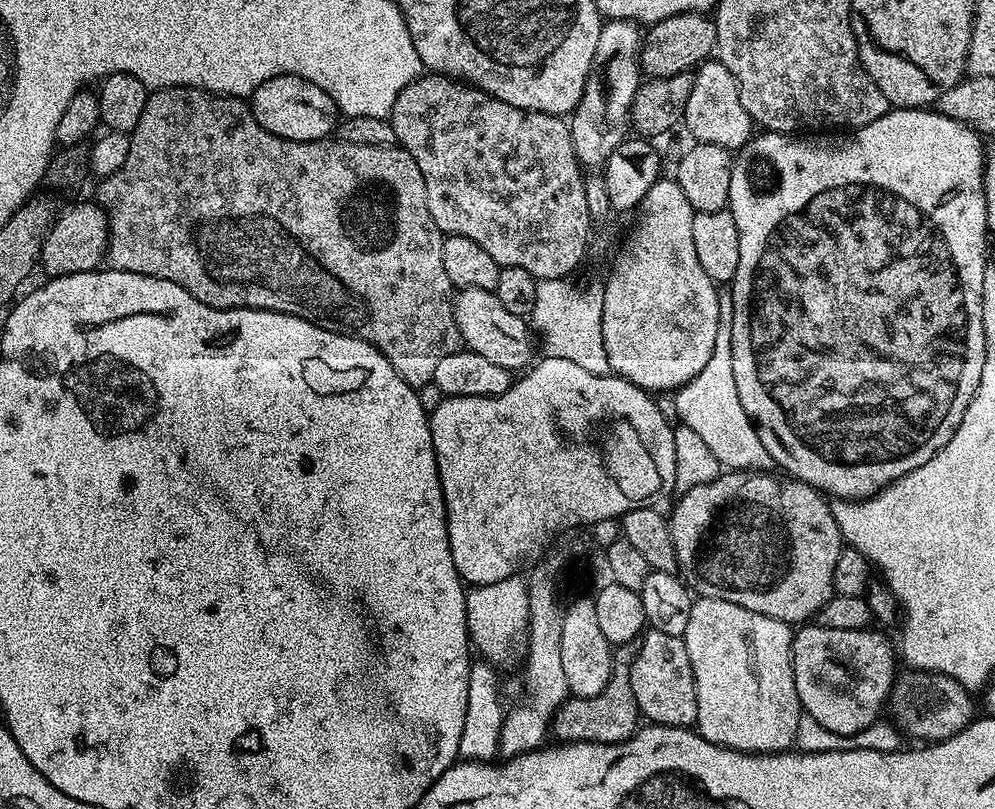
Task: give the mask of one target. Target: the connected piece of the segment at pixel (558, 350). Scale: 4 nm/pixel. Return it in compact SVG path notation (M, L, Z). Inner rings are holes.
M568 278L563 280L537 280L538 295L530 317L531 327L537 337L540 335L544 339L545 349L543 351L547 355L554 358L570 358L570 362L578 362L578 366L582 366L582 370L590 370L590 374L607 376L610 369L606 358L606 346L602 342L602 298L604 297L604 289L599 283L588 284L583 288L580 284L571 284L572 282Z

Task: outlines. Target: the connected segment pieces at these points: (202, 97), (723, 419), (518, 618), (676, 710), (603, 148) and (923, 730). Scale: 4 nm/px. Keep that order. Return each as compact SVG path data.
M158 88L149 91L146 107L142 110L142 118L138 118L138 126L134 126L134 130L130 133L130 154L126 154L126 162L122 162L122 166L118 166L118 170L114 170L114 174L103 177L99 183L94 200L105 212L105 216L108 219L106 260L108 264L109 262L112 263L109 265L117 272L146 274L150 278L162 278L166 282L174 282L178 286L182 286L182 290L194 294L194 298L198 298L198 302L202 302L211 308L257 308L258 310L270 310L271 312L285 312L291 316L308 320L311 324L321 324L322 327L331 332L351 333L351 335L357 336L358 339L367 340L369 344L373 344L386 358L386 362L390 362L390 366L394 366L394 370L398 375L408 385L417 390L423 384L432 383L434 366L439 360L446 358L446 354L454 354L461 351L462 341L460 339L460 331L456 325L456 313L454 311L454 289L450 278L446 274L446 265L442 263L442 246L444 245L445 235L438 230L438 226L434 226L434 218L430 218L430 206L426 206L426 182L422 182L422 170L418 170L418 162L414 162L414 158L410 158L410 154L405 148L399 146L390 148L386 146L354 146L350 142L342 142L338 138L294 142L286 138L278 138L266 131L252 116L251 107L239 96L221 96L201 88Z
M731 287L719 289L718 298L718 338L714 338L714 354L710 354L710 362L706 367L694 374L690 382L686 382L674 393L676 414L683 427L694 430L710 454L718 458L721 466L728 470L768 470L773 467L770 454L766 454L766 446L762 446L762 438L758 438L756 426L742 410L742 402L738 398L738 386L734 386L734 358L732 357L732 323L734 322L734 302Z
M514 575L510 578L490 583L479 584L471 587L466 593L466 616L467 632L471 647L483 655L481 656L493 667L504 670L512 670L521 665L527 651L529 614L529 594L527 581L521 575Z
M648 628L639 637L639 642L638 658L634 658L634 666L630 670L630 686L634 689L634 702L641 717L653 724L692 728L698 714L698 694L684 637Z
M608 20L598 34L598 47L578 106L570 113L574 154L581 169L600 170L629 135L632 99L642 83L642 28L634 20Z
M904 670L892 684L886 708L889 713L892 711L891 719L905 737L913 736L916 742L939 742L958 734L967 724L972 723L974 713L972 700L968 696L971 696L969 689L960 685L952 676Z

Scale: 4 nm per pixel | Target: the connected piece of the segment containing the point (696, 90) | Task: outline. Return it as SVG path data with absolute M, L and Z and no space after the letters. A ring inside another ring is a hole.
M709 58L695 69L682 124L683 127L688 127L693 141L729 150L738 150L752 139L754 123L739 98L738 82L718 59Z

